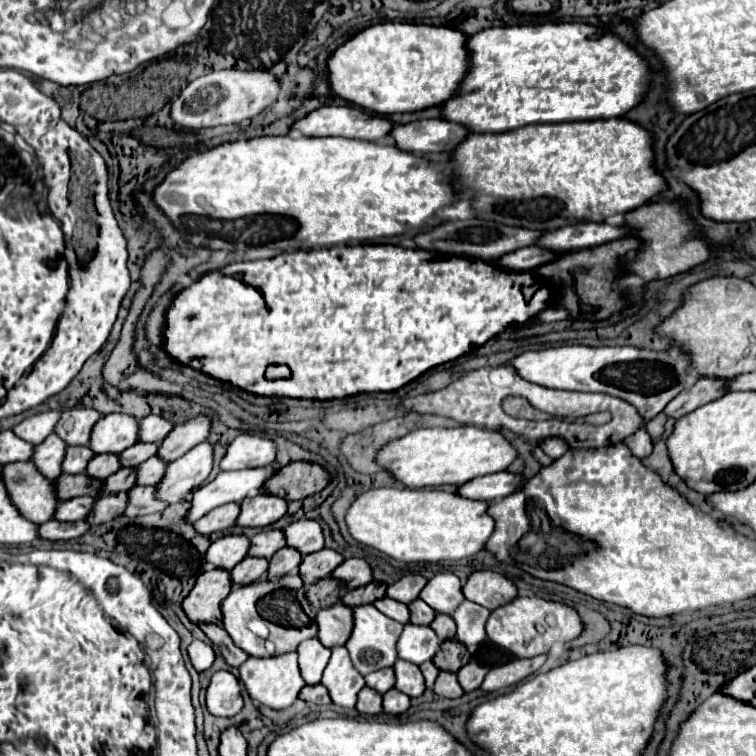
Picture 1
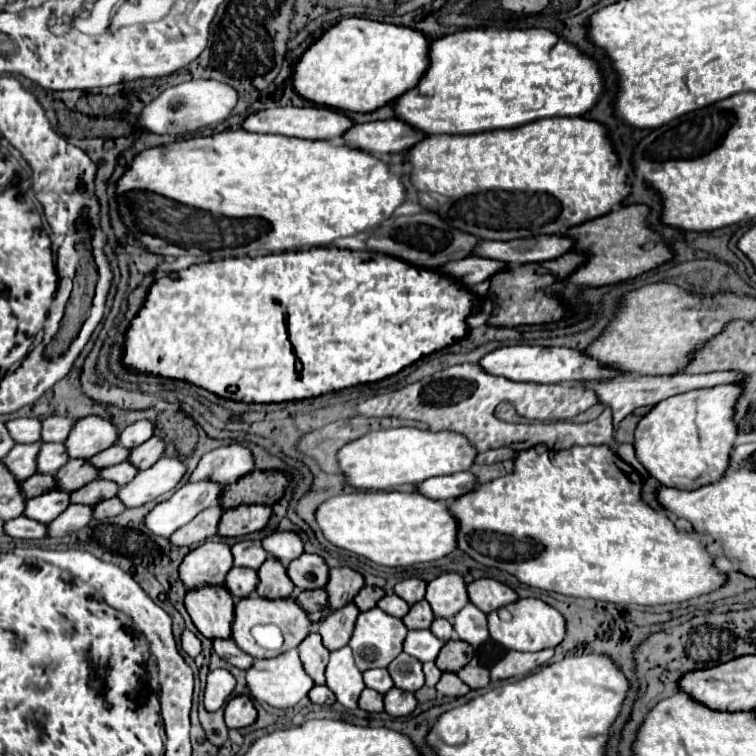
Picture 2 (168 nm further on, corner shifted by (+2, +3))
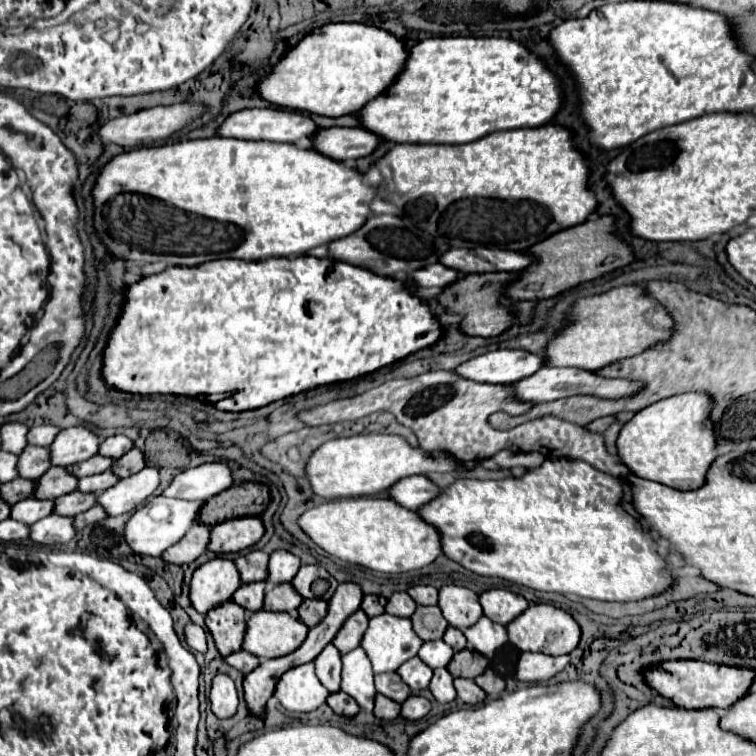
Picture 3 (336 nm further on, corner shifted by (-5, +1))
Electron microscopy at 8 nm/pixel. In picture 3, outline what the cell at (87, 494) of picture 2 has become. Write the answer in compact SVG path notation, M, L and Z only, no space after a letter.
M71 492L67 496L59 496L55 498L55 510L53 514L59 514L59 516L77 516L81 514L83 510L89 510L93 504L95 504L95 494L79 494L79 492Z

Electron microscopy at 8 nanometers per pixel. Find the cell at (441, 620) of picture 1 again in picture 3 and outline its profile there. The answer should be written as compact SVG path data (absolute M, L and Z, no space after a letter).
M451 626L447 628L443 640L445 640L445 642L447 642L455 652L459 652L459 650L463 650L463 648L467 646L467 640L465 640L463 632L461 632L461 630L455 630L455 628L451 628Z

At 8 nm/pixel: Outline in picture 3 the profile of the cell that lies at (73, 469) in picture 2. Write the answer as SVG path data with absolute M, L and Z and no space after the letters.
M49 468L41 478L35 480L35 490L33 490L33 498L39 500L55 500L63 494L69 494L75 490L75 482L77 478L67 474L65 468Z

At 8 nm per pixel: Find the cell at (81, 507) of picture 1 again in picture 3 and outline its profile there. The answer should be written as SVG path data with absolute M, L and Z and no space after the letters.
M25 498L25 500L19 500L17 504L11 506L11 516L9 518L25 522L25 524L35 524L37 520L49 516L51 512L53 512L53 500Z

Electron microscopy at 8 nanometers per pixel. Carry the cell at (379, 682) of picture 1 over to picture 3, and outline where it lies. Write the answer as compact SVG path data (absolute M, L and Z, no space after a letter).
M395 672L395 674L377 674L375 676L375 686L377 686L377 692L395 700L395 702L405 702L411 694L411 688L401 680L401 676Z

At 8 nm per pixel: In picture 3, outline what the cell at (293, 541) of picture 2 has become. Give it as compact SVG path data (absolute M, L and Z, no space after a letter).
M277 550L277 552L273 552L271 558L269 558L269 568L267 568L269 576L267 576L265 582L273 584L273 586L277 586L277 584L287 584L287 582L291 582L291 578L297 574L299 566L301 566L301 562L299 562L297 556L289 554L289 552L285 552L285 550Z

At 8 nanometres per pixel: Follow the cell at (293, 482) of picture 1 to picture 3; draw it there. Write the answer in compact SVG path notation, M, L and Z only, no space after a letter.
M259 484L231 486L225 492L209 498L199 510L199 520L207 526L221 524L225 520L259 516L269 502L269 490Z

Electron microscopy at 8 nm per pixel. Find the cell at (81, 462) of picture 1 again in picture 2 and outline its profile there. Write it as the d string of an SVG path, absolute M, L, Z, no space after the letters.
M54 442L44 444L44 448L40 450L40 460L38 460L40 472L54 476L54 474L58 474L58 470L60 470L68 460L70 460L70 456L68 456L64 444L54 444Z

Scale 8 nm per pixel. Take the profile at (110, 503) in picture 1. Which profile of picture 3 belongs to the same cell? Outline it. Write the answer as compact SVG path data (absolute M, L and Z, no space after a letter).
M51 514L29 526L29 538L45 546L69 542L73 536L75 536L75 528L71 526L71 518L63 518L57 514Z

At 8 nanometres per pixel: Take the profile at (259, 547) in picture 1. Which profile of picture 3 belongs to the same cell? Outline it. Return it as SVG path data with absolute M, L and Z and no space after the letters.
M251 550L247 554L241 554L235 560L241 582L247 584L247 582L265 580L267 578L267 562L269 562L269 556L265 552L261 552L261 550Z

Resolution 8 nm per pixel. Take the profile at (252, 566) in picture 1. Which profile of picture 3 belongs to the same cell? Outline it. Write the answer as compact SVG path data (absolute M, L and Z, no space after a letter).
M253 582L253 584L243 584L235 594L233 602L239 604L241 608L249 612L257 612L263 608L263 594L265 592L265 582Z

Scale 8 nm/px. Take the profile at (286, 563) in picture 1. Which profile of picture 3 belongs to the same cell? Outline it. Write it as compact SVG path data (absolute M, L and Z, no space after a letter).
M279 584L279 586L273 586L271 590L267 590L263 608L269 612L295 614L301 602L303 602L303 598L299 598L299 594L295 594L295 590L291 590L291 584Z

